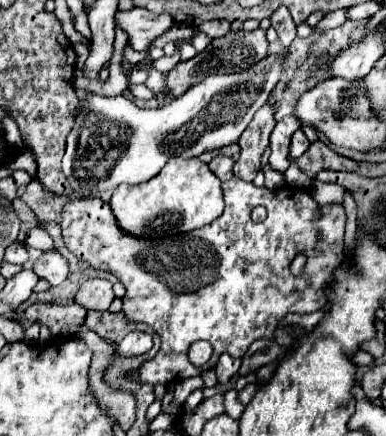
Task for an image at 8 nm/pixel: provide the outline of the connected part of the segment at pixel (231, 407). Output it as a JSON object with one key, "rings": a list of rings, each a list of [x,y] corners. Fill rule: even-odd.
{"rings":[[[227,390],[227,392],[223,392],[223,400],[225,400],[225,412],[231,416],[231,418],[235,418],[235,420],[239,420],[239,416],[241,416],[241,412],[243,412],[243,404],[239,404],[237,402],[237,390]]]}

